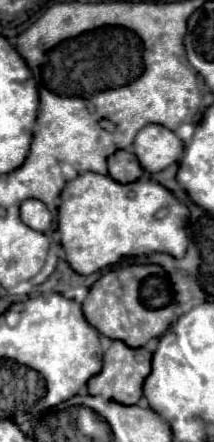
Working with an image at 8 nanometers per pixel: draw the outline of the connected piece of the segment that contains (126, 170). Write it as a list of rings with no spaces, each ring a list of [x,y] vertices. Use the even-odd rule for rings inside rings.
[[[117,150],[115,154],[109,156],[109,176],[115,178],[117,182],[129,184],[141,178],[143,168],[139,166],[139,160],[135,158],[133,152],[127,150]]]

